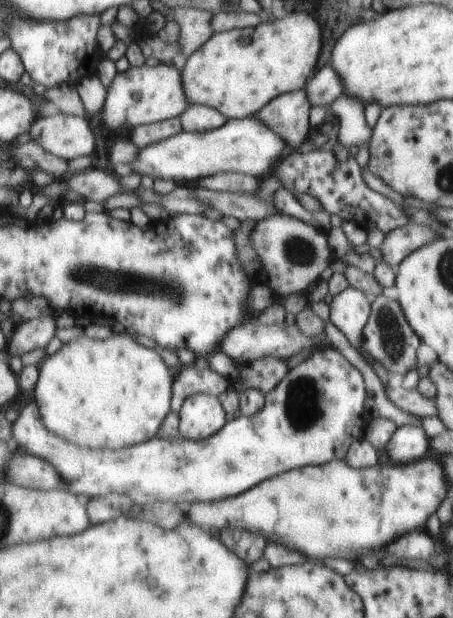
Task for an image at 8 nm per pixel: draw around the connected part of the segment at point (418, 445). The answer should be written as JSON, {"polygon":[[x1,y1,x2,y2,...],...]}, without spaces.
{"polygon":[[405,425,397,428,385,445,388,458,395,465,405,465,417,462,429,449,429,441,420,427]]}

